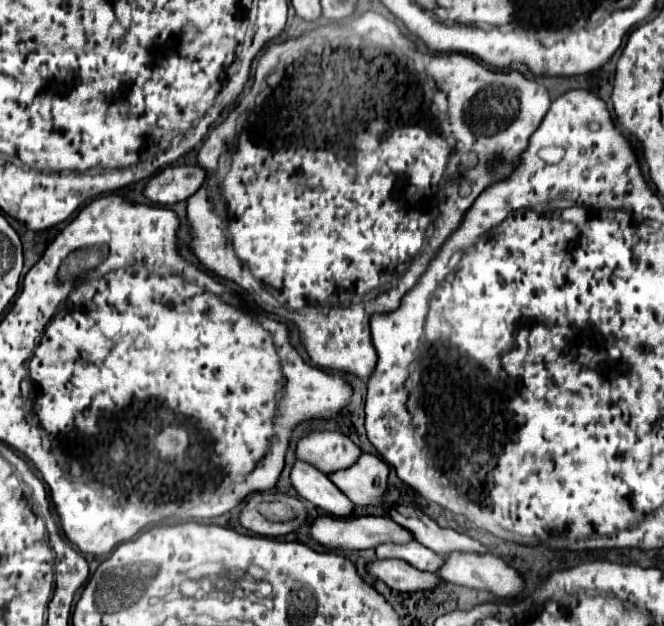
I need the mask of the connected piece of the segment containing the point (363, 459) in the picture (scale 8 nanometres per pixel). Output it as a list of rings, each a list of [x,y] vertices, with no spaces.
[[[362,452],[350,468],[336,470],[328,478],[356,506],[372,506],[382,500],[388,488],[388,464],[374,454]]]

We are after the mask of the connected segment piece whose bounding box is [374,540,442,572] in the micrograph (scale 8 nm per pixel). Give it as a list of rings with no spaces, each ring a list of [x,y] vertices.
[[[410,540],[406,544],[388,542],[388,544],[376,546],[374,550],[376,550],[378,558],[402,558],[408,564],[412,564],[414,568],[426,570],[426,572],[436,572],[442,564],[442,558],[436,552],[428,550],[426,546],[422,546],[416,540]]]

